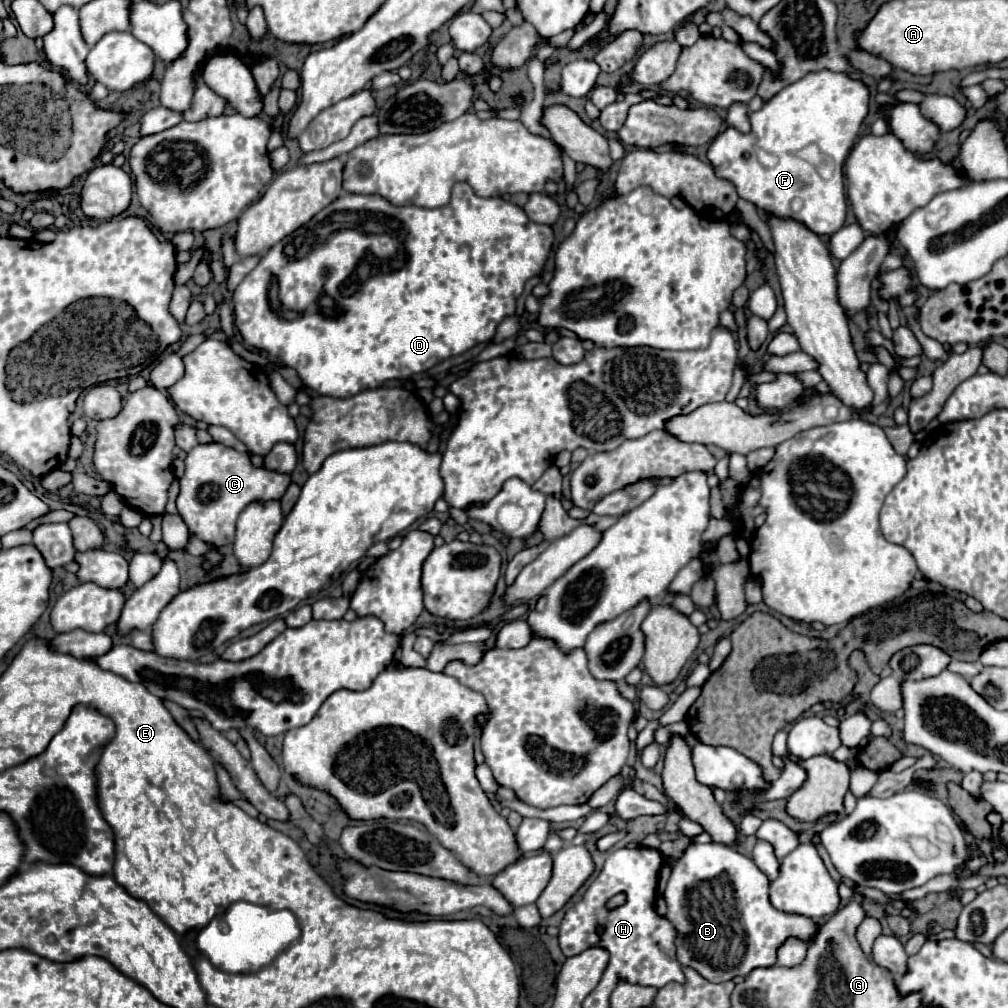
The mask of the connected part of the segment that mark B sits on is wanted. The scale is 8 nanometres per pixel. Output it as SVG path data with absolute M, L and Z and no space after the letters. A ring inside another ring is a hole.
M689 845L683 853L683 857L673 865L671 877L667 881L667 887L663 891L663 897L667 901L667 919L677 927L677 959L681 965L689 965L695 971L699 971L707 981L711 983L723 983L737 975L747 975L755 967L769 967L775 965L777 947L787 937L797 937L801 941L809 941L811 935L817 931L817 925L811 919L805 919L801 915L789 915L783 911L777 911L769 901L769 879L757 869L757 865L737 853L733 847L727 845ZM719 877L729 879L729 893L689 893L693 887L713 881Z

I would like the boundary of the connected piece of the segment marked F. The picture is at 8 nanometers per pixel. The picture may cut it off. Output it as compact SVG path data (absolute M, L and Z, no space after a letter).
M825 69L809 73L797 83L783 87L759 111L749 111L749 133L741 133L735 127L727 127L723 133L719 133L709 145L707 159L711 161L715 175L719 179L731 181L737 189L737 195L745 201L751 201L757 209L771 217L795 219L817 235L833 235L843 227L847 213L843 163L855 143L867 111L869 89L861 81L849 79L845 73L833 73Z

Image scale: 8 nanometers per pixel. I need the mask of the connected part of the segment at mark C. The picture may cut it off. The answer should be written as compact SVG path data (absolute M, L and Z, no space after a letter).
M205 443L193 447L185 457L185 473L179 479L177 511L185 521L189 535L203 539L213 547L231 545L235 539L235 521L251 501L281 499L291 483L291 475L255 467L247 453L239 453L223 443Z

